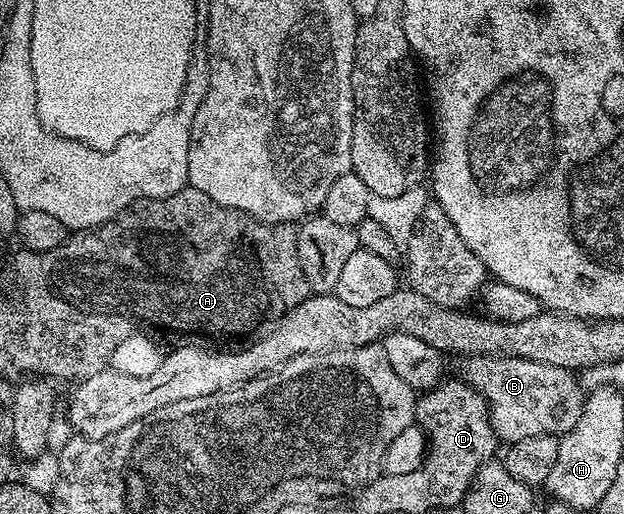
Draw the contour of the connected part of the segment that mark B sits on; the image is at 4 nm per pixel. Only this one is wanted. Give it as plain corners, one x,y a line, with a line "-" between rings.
500,355
492,364
479,362
465,377
486,401
487,415
496,437
503,442
514,442
534,436
558,436
571,432
581,418
585,388
575,381
576,373
570,368
549,366
526,360
520,356

